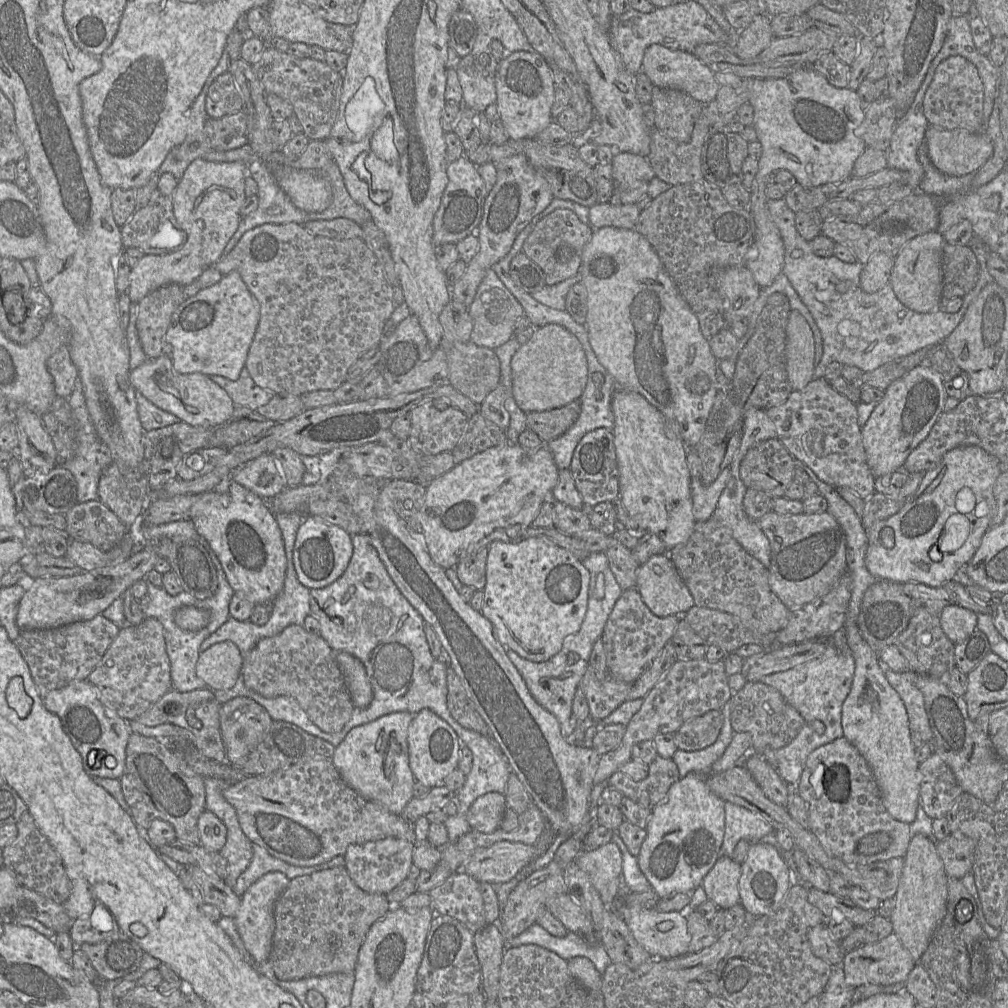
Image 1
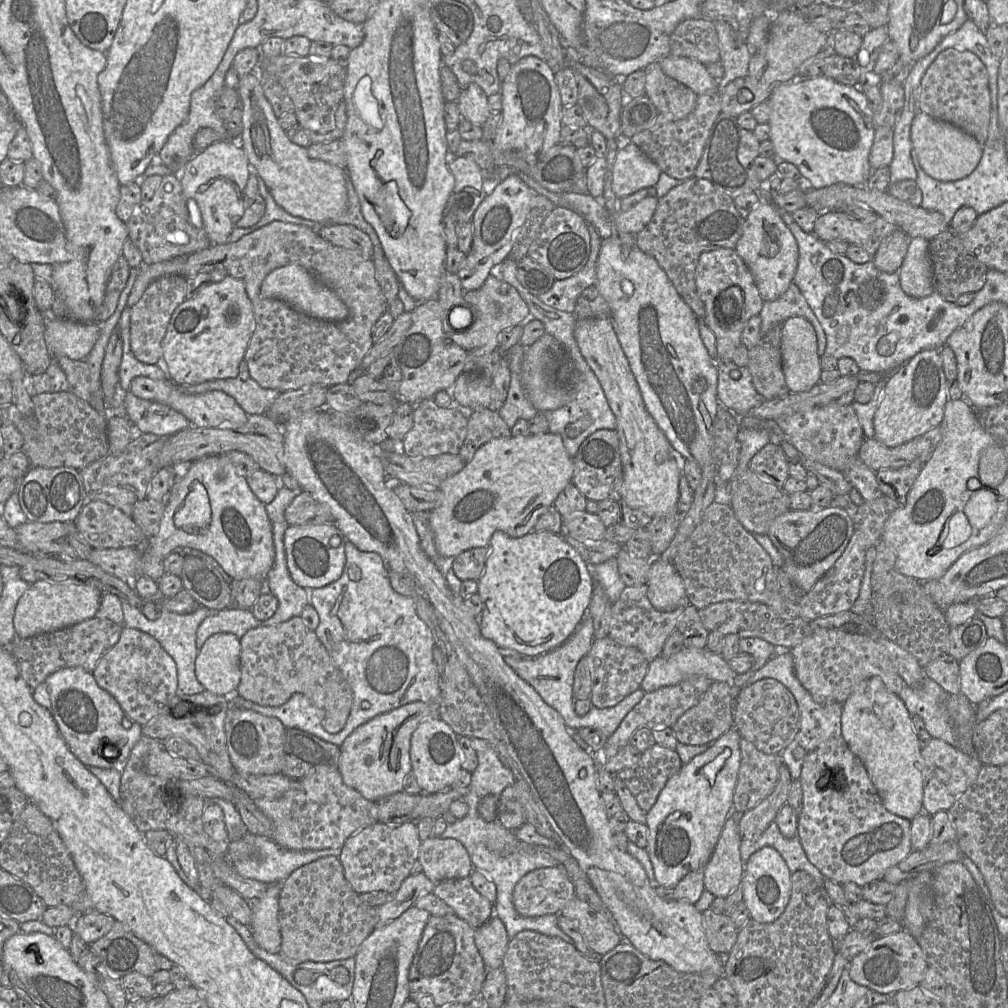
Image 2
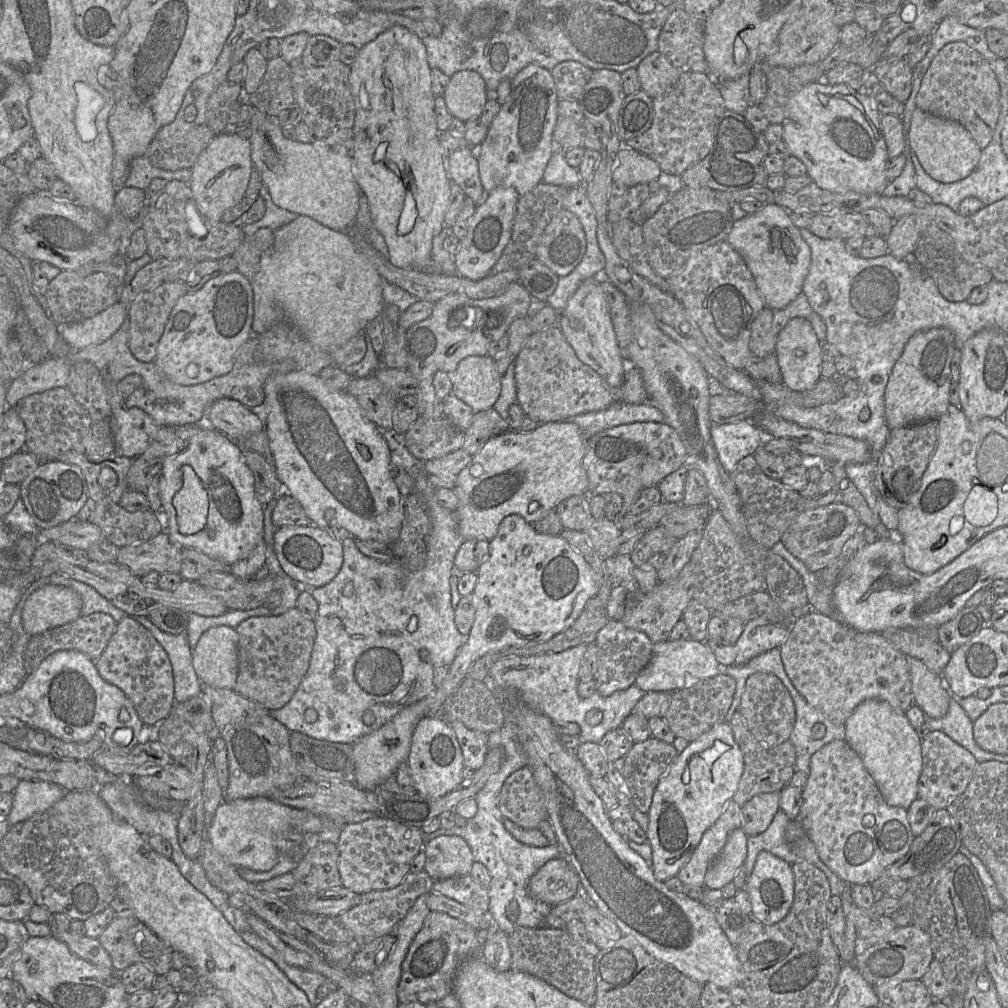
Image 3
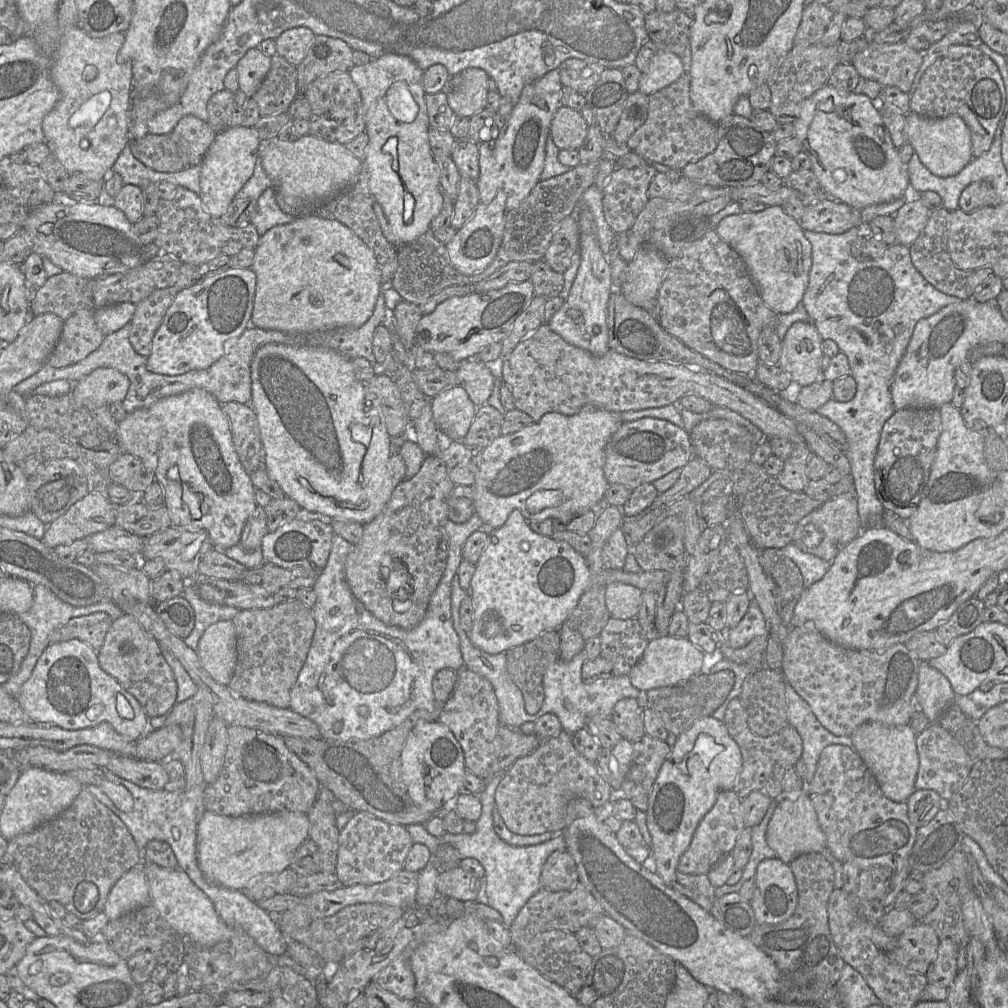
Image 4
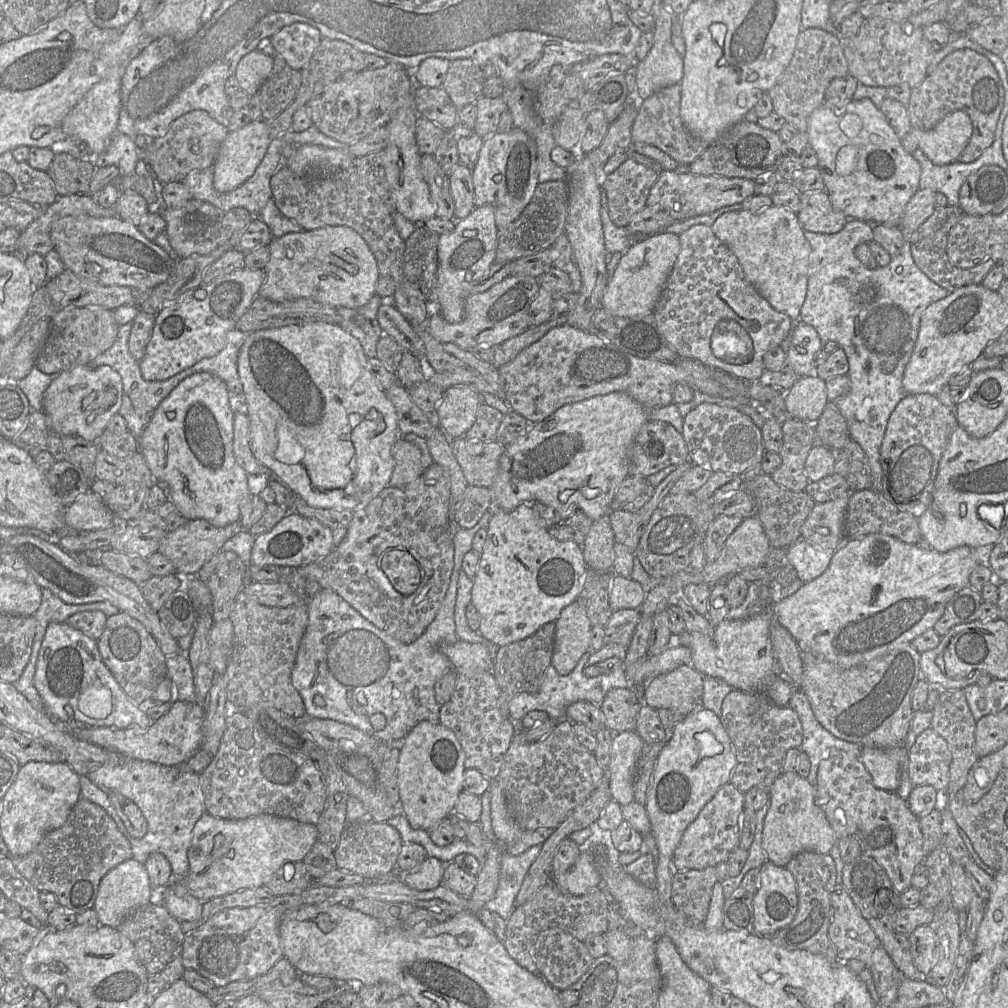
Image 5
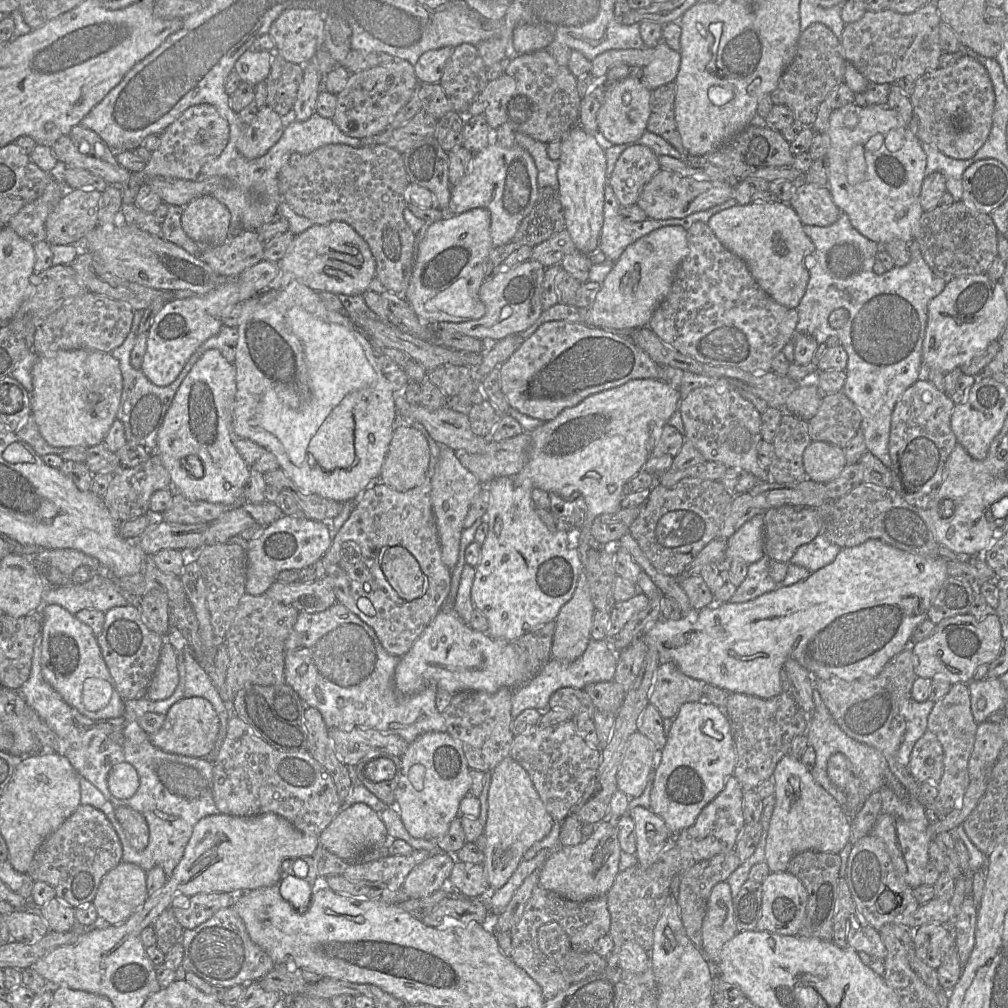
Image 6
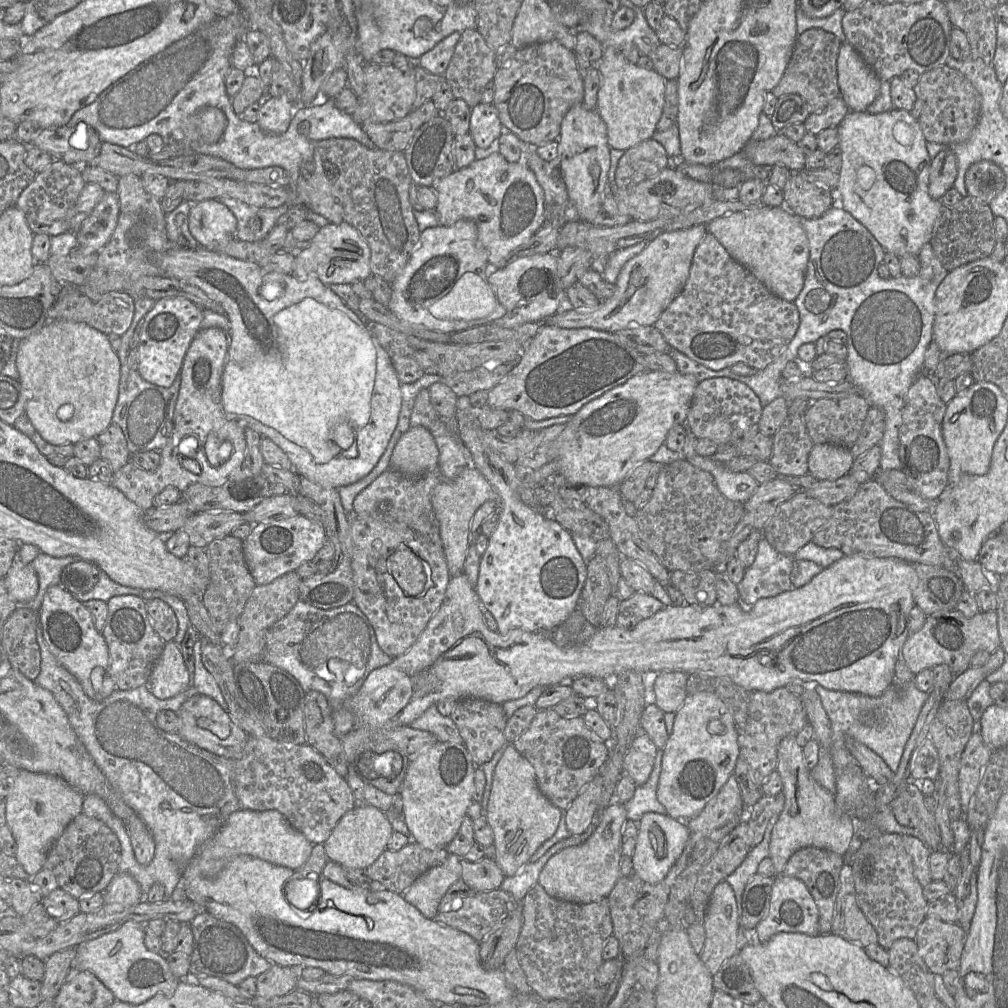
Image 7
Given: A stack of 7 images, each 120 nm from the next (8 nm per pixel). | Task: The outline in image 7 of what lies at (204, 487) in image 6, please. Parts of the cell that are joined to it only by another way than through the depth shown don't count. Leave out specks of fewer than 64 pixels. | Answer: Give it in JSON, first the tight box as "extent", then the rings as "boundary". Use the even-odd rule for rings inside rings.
{"extent":[169,328,246,487],"boundary":[[[219,328],[201,329],[192,340],[184,357],[181,368],[181,384],[174,411],[174,429],[169,437],[170,440],[170,438],[173,438],[176,432],[182,434],[179,437],[178,442],[175,443],[176,445],[180,443],[184,437],[195,437],[197,439],[197,449],[186,451],[183,454],[183,456],[186,458],[183,457],[181,461],[183,464],[183,461],[187,460],[187,457],[193,458],[193,460],[196,461],[201,468],[201,473],[198,475],[196,483],[211,487],[221,486],[234,472],[237,472],[241,467],[243,467],[246,455],[245,427],[237,421],[227,420],[225,417],[226,412],[222,406],[223,374],[228,348],[229,337],[223,330]],[[211,432],[215,433],[222,443],[224,441],[228,441],[231,444],[231,453],[229,456],[227,454],[227,459],[217,467],[214,467],[209,463],[205,452],[205,443],[209,433]]]}

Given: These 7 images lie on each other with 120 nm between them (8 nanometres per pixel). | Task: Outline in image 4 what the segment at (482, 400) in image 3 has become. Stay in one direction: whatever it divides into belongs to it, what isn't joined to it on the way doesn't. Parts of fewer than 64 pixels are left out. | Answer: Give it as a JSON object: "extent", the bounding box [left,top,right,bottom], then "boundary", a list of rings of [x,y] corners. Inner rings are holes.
{"extent":[456,356,495,411],"boundary":[[[470,356],[461,361],[461,365],[456,371],[458,385],[462,386],[468,393],[470,399],[476,406],[476,411],[479,407],[487,404],[495,383],[495,378],[490,367],[477,356]]]}

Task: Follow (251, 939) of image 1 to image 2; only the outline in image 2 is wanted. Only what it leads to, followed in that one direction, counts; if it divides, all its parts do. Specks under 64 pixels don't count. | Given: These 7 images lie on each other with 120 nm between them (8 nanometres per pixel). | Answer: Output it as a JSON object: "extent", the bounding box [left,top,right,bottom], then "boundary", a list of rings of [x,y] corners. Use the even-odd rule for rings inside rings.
{"extent":[249,884,282,953],"boundary":[[[269,884],[256,901],[249,901],[252,908],[250,929],[256,943],[269,953],[279,953],[282,943],[278,919],[278,898],[281,884]]]}

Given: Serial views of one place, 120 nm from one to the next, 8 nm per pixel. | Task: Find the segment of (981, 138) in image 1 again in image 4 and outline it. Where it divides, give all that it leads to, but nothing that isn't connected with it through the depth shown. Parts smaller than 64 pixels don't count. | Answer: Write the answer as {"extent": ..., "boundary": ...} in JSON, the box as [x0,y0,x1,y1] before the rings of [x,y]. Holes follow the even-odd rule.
{"extent":[906,111,972,177],"boundary":[[[913,111],[906,115],[907,140],[922,164],[938,177],[958,174],[972,160],[970,130],[964,120],[956,115],[928,118]]]}

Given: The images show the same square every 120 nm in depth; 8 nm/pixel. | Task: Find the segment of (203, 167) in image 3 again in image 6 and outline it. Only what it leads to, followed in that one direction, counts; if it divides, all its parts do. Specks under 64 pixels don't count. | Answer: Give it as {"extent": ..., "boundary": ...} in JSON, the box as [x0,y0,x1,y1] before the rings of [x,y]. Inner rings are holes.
{"extent":[237,106,285,159],"boundary":[[[269,106],[259,109],[251,123],[245,124],[237,141],[238,151],[247,159],[265,155],[281,138],[285,126],[285,118]]]}

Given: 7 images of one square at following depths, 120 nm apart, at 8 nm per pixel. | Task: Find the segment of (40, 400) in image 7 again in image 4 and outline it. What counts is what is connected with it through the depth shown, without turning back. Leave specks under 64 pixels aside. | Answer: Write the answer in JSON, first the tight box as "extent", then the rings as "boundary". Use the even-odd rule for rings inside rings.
{"extent":[70,368,129,411],"boundary":[[[97,368],[73,383],[70,392],[76,406],[88,411],[125,399],[129,378],[114,368]]]}

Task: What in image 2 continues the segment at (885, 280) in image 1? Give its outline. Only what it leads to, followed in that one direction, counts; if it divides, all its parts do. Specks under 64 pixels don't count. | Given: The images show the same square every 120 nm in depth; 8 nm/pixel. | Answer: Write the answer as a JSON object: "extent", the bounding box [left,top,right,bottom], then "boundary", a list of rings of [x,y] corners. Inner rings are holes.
{"extent":[872,229,910,273],"boundary":[[[900,229],[887,236],[880,244],[872,262],[875,267],[886,273],[898,272],[907,253],[910,238]]]}

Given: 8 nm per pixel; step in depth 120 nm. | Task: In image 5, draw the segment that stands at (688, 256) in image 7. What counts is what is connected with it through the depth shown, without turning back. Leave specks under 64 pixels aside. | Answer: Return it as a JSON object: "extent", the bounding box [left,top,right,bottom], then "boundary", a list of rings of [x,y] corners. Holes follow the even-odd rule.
{"extent":[601,232,679,318],"boundary":[[[658,232],[637,241],[622,255],[607,283],[601,307],[613,315],[628,318],[653,314],[679,252],[679,236],[672,233]]]}

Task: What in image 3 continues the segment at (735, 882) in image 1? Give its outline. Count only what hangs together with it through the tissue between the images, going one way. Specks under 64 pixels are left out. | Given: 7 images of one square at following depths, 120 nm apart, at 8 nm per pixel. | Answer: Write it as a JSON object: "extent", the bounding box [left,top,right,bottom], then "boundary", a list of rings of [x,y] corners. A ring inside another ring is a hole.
{"extent":[706,828,747,889],"boundary":[[[742,828],[730,833],[723,850],[706,872],[706,888],[722,889],[733,881],[747,857],[747,838]]]}

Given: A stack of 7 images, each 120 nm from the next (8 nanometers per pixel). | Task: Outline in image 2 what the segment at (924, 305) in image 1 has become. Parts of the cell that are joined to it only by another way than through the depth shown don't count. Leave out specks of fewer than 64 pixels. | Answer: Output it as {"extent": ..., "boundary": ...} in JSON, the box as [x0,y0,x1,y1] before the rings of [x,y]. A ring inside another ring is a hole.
{"extent":[898,237,935,298],"boundary":[[[922,237],[910,240],[898,275],[901,289],[910,297],[924,298],[935,291],[929,240]]]}

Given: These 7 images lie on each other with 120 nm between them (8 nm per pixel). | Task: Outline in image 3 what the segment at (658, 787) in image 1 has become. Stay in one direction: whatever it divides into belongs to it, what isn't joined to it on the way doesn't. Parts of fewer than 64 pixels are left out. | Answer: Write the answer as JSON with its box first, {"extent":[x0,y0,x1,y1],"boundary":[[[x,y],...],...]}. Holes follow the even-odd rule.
{"extent":[621,736,678,814],"boundary":[[[651,736],[643,742],[634,743],[624,757],[621,773],[627,784],[631,801],[639,811],[648,814],[655,788],[660,778],[668,771],[678,754],[672,744],[668,744]]]}

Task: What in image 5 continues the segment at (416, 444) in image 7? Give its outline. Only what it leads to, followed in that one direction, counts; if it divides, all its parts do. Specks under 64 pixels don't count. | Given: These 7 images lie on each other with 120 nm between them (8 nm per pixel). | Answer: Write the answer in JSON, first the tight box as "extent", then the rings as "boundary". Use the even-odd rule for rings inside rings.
{"extent":[390,436,422,488],"boundary":[[[402,436],[393,445],[394,468],[391,474],[390,487],[403,488],[422,474],[421,450]]]}

